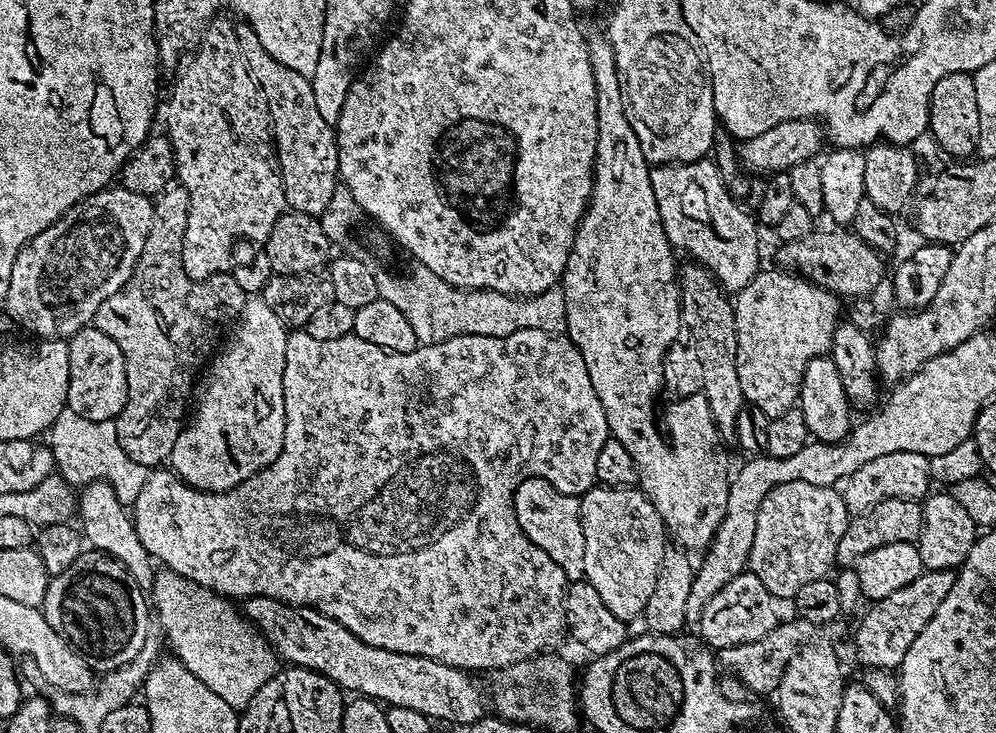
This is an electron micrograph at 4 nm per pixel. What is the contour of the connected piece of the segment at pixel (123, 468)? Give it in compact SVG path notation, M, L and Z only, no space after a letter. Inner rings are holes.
M65 407L59 413L56 424L56 452L64 463L63 471L73 476L86 487L104 487L103 492L113 503L121 506L138 504L147 499L154 479L153 469L134 462L130 454L122 447L120 425L115 419L95 421L79 415L76 411Z

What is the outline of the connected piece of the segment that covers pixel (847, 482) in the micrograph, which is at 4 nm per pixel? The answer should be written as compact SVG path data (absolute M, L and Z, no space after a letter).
M897 450L880 458L866 462L843 481L846 510L851 516L865 516L874 506L882 502L910 502L923 505L930 495L934 481L930 474L930 460L926 454L915 451Z

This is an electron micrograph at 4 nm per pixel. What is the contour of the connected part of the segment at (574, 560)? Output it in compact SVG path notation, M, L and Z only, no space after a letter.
M530 478L520 489L514 493L514 515L520 523L520 530L528 536L535 536L537 541L547 544L555 553L555 556L570 568L578 578L584 578L589 565L587 561L586 539L583 538L582 530L582 502L581 497L575 492L562 490L560 485L546 482L543 478Z

